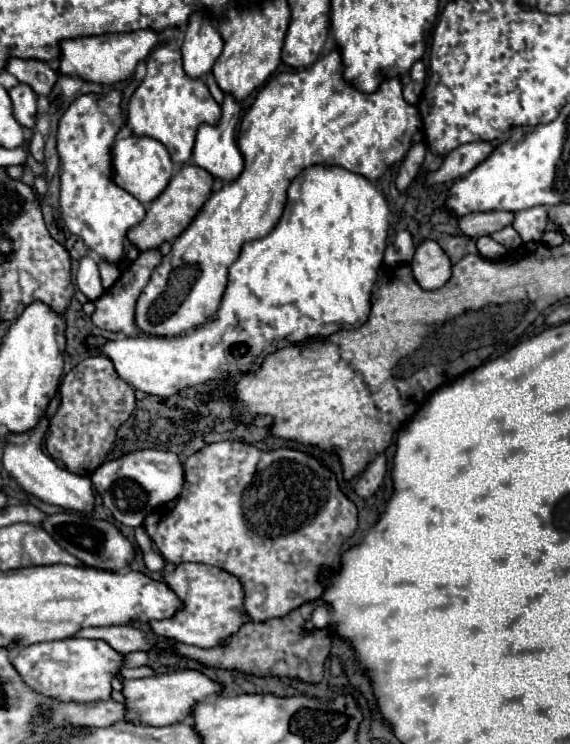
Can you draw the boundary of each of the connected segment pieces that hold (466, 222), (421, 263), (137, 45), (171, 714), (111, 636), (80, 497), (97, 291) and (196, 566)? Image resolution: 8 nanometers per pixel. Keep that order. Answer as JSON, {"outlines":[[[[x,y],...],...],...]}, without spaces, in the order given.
{"outlines":[[[[476,212],[476,214],[466,214],[458,222],[466,236],[480,238],[480,236],[490,236],[498,232],[500,228],[510,226],[512,220],[514,220],[512,212]]],[[[426,240],[416,248],[416,254],[410,262],[416,282],[424,290],[436,290],[444,286],[452,276],[452,264],[448,254],[440,248],[438,242]]],[[[136,30],[128,34],[102,34],[102,36],[88,36],[76,40],[60,42],[60,72],[68,76],[80,76],[90,82],[98,82],[104,86],[122,82],[132,78],[140,60],[146,60],[162,40],[152,30]]],[[[178,670],[168,674],[158,674],[150,678],[140,680],[124,680],[124,696],[126,696],[126,708],[130,722],[142,722],[150,726],[168,726],[182,722],[184,718],[192,716],[192,708],[210,696],[216,696],[222,692],[222,684],[208,678],[200,670]]],[[[104,626],[104,628],[84,628],[76,636],[98,638],[108,642],[120,654],[130,654],[136,650],[150,650],[156,642],[154,636],[144,634],[134,626]]],[[[34,428],[34,432],[24,432],[24,434],[8,434],[2,446],[2,466],[6,472],[28,492],[34,494],[36,498],[68,508],[68,510],[82,510],[90,512],[94,506],[94,494],[92,494],[92,484],[90,478],[86,476],[76,476],[70,474],[68,470],[60,468],[52,458],[48,458],[42,452],[42,438],[44,438],[46,428]]],[[[84,256],[80,260],[78,272],[76,272],[76,284],[78,284],[80,292],[92,302],[104,294],[104,288],[100,282],[100,272],[98,272],[98,262],[92,256]]],[[[200,562],[178,564],[172,572],[164,574],[164,582],[184,600],[186,608],[170,620],[150,624],[160,636],[198,648],[216,648],[248,622],[248,616],[244,616],[244,590],[240,588],[240,580],[222,568],[212,568],[210,564]]]]}

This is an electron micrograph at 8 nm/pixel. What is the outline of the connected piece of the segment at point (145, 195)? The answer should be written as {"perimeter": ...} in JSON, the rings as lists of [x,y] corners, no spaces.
{"perimeter":[[[128,136],[128,138],[114,142],[110,170],[112,170],[112,182],[116,186],[130,192],[142,204],[150,204],[166,188],[166,184],[174,172],[174,164],[172,164],[170,154],[162,142],[146,138],[146,136],[144,138]]]}

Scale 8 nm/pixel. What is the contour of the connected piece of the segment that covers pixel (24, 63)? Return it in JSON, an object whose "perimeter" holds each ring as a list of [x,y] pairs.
{"perimeter":[[[12,58],[6,64],[6,72],[14,74],[22,84],[28,84],[38,96],[50,96],[54,84],[58,82],[58,72],[40,60],[20,60]]]}

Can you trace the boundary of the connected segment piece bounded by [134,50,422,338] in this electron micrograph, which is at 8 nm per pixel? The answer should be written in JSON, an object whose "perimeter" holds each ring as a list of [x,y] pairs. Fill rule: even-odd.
{"perimeter":[[[332,50],[310,68],[272,76],[258,92],[252,108],[246,112],[240,124],[238,146],[244,156],[242,174],[210,196],[192,224],[172,242],[170,254],[164,256],[154,268],[150,282],[144,286],[136,302],[136,328],[148,336],[176,338],[204,326],[220,306],[230,264],[240,256],[240,250],[248,240],[264,238],[278,224],[286,204],[286,190],[302,170],[316,164],[342,166],[376,182],[394,162],[404,158],[412,146],[414,132],[420,128],[422,120],[418,110],[408,106],[402,98],[400,78],[384,80],[380,90],[374,94],[362,94],[342,80],[342,62],[338,50]]]}

